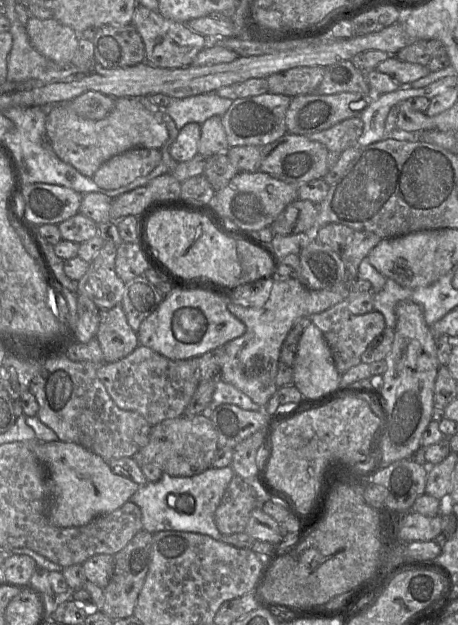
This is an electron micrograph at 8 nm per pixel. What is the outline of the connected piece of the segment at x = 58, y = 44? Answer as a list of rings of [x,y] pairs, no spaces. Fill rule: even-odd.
[[[29,18],[25,26],[33,47],[61,67],[70,67],[79,50],[79,34],[54,18]]]

